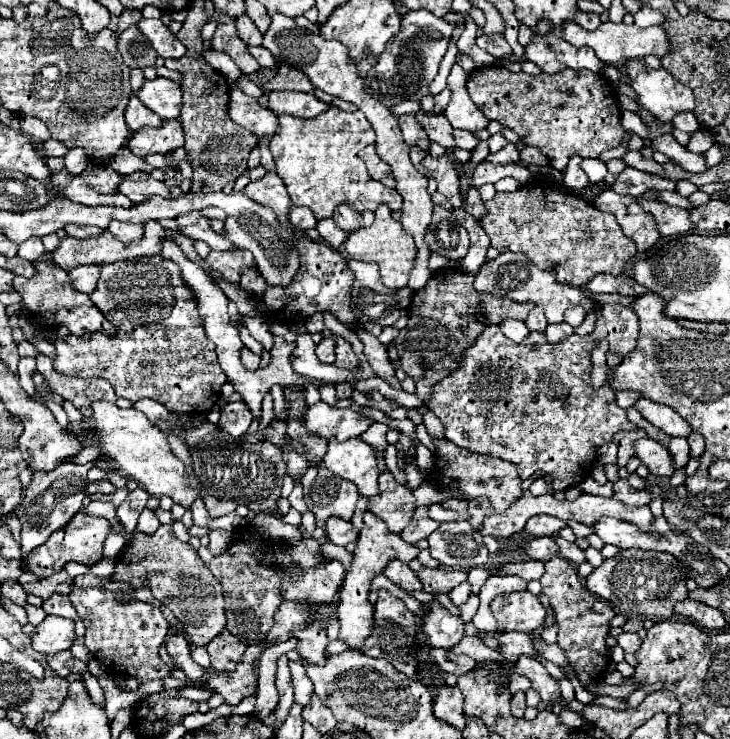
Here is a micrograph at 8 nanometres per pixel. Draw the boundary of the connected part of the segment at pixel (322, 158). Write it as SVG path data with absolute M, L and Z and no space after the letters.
M330 107L314 119L278 115L278 133L270 141L270 151L292 205L310 207L318 221L332 217L334 207L340 203L348 203L356 211L376 211L376 207L384 203L392 211L398 211L402 197L396 189L388 189L370 179L364 161L358 157L358 149L374 143L374 139L374 129L362 111L346 113L338 107Z

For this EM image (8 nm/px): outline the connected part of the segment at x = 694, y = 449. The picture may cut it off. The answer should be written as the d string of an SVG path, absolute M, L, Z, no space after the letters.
M692 431L692 433L688 435L688 443L690 443L690 455L700 457L700 455L704 453L704 437L702 437L700 433Z

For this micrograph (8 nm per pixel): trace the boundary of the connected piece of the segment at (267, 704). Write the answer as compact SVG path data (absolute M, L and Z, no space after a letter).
M286 639L282 643L276 643L274 647L268 647L260 657L260 669L258 669L258 697L256 697L256 717L262 721L264 717L272 715L274 707L278 705L278 689L276 689L276 661L292 651L296 647L296 639Z

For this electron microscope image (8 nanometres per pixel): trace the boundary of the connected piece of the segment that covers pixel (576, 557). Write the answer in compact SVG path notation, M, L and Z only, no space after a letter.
M554 537L554 539L556 539L556 543L558 543L558 547L560 547L560 551L558 551L560 557L564 557L566 561L570 561L570 563L574 563L574 565L580 565L580 563L586 561L584 551L582 551L576 543L568 543L568 541L564 541L562 537Z

